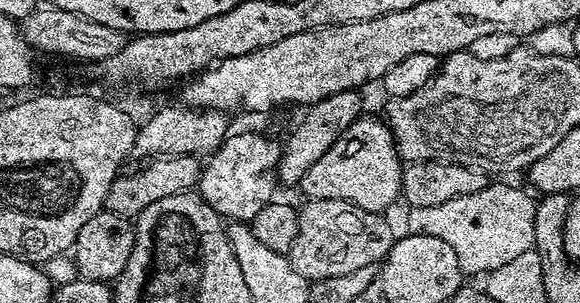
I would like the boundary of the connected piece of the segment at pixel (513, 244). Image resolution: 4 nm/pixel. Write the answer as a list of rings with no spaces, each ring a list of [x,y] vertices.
[[[502,180],[495,182],[498,182],[495,186],[483,185],[475,194],[444,200],[444,204],[413,208],[412,234],[436,236],[452,244],[462,259],[463,271],[470,273],[471,270],[474,274],[485,275],[503,268],[516,257],[533,250],[536,236],[535,199],[530,199],[518,186],[505,186]]]

